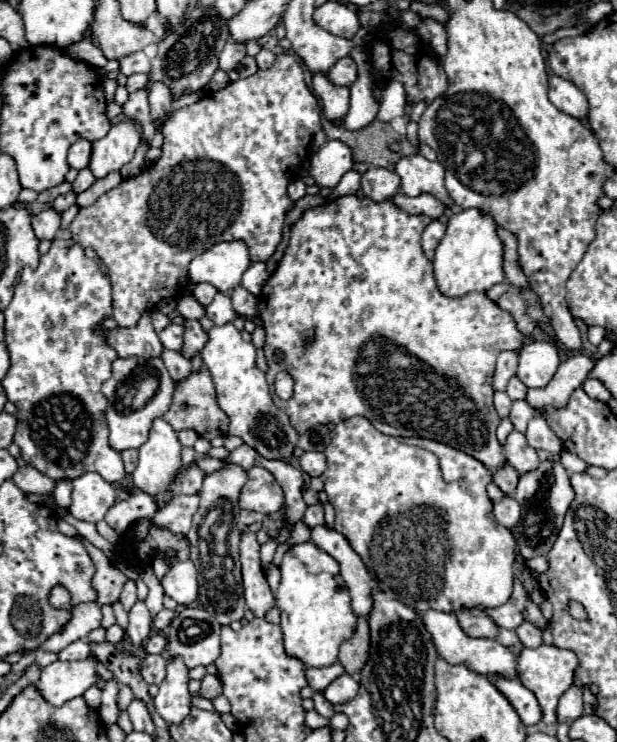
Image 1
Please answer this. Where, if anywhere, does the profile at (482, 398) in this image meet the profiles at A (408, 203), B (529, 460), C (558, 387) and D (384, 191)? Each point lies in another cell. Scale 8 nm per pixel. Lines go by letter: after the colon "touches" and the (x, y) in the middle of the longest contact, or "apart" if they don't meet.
A: touches (410, 213)
B: touches (503, 454)
C: apart
D: touches (375, 201)

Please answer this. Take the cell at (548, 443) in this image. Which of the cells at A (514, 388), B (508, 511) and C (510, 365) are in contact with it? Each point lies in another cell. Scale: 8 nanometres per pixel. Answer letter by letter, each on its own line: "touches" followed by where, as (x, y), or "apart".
A: apart
B: apart
C: apart

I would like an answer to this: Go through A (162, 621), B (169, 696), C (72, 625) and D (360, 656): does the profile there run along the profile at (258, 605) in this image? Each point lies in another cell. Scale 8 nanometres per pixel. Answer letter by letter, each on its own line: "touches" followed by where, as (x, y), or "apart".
A: apart
B: apart
C: apart
D: apart

